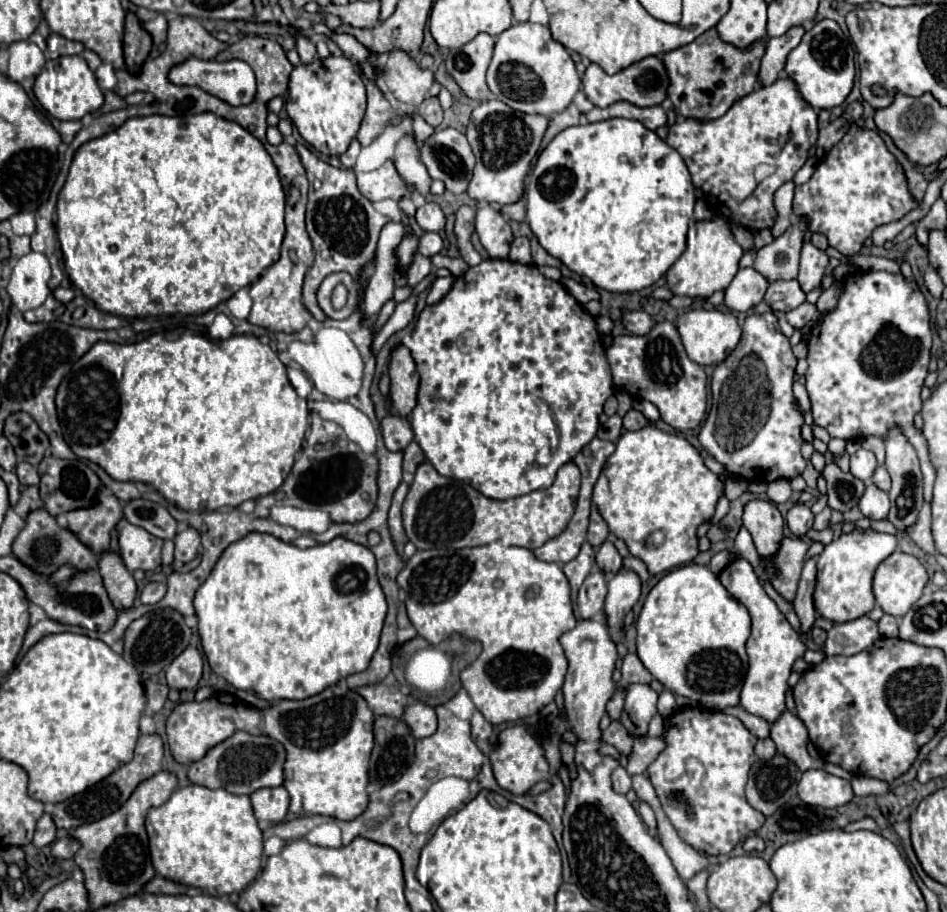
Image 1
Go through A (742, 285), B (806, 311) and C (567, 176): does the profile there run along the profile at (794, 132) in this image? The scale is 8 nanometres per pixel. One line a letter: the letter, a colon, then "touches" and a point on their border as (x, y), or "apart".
A: apart
B: apart
C: touches (675, 150)

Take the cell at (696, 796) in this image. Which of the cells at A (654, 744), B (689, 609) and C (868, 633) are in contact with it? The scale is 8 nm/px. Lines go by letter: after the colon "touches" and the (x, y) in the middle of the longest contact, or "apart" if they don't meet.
A: touches (659, 753)
B: touches (707, 707)
C: apart

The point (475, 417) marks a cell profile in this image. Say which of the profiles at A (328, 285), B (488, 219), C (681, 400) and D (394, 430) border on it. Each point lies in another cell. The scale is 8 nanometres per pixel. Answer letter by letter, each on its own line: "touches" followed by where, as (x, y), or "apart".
A: apart
B: touches (499, 258)
C: touches (610, 369)
D: touches (411, 428)

